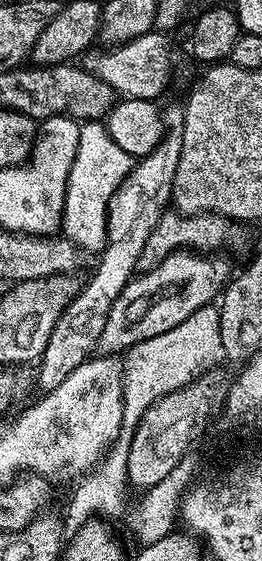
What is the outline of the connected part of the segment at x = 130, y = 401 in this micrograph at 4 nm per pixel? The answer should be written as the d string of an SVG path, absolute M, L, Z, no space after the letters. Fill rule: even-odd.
M215 304L202 306L196 309L190 317L186 317L181 324L168 329L164 333L158 334L156 337L150 337L147 341L139 342L134 345L128 352L125 352L123 364L123 417L120 420L120 434L118 438L109 446L105 455L95 464L95 467L87 472L82 483L74 489L74 493L70 499L70 503L66 509L66 517L64 519L64 531L67 538L72 538L87 524L92 518L95 518L100 511L108 517L120 517L124 513L128 495L127 489L130 489L128 477L128 457L129 447L132 444L132 437L139 426L141 419L148 411L149 407L158 400L167 398L187 383L191 383L199 374L203 374L209 370L213 370L223 358L226 352L222 345L221 333L221 317L219 308Z

